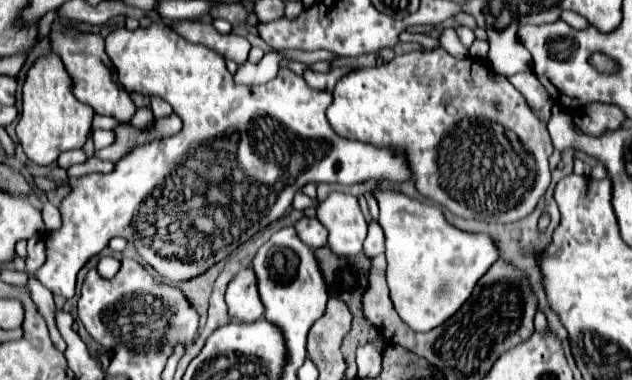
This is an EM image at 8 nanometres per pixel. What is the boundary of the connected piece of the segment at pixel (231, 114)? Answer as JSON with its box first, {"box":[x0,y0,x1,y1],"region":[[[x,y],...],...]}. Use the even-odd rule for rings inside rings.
{"box":[33,68,411,298],"region":[[[279,68],[279,74],[277,78],[269,80],[267,84],[261,84],[261,86],[239,86],[235,82],[229,84],[229,88],[225,88],[225,100],[213,100],[213,102],[207,102],[199,108],[191,108],[191,110],[185,110],[181,114],[181,120],[183,120],[183,128],[179,134],[171,136],[171,138],[165,138],[165,140],[153,140],[145,146],[141,146],[139,150],[133,150],[131,154],[127,154],[125,158],[121,158],[113,172],[109,174],[87,174],[87,176],[81,176],[81,178],[75,178],[75,176],[69,176],[69,194],[63,198],[61,206],[59,206],[59,212],[61,212],[61,228],[59,230],[53,230],[45,236],[45,248],[47,248],[47,260],[45,264],[33,274],[47,290],[51,290],[53,294],[59,294],[63,298],[71,298],[75,294],[75,280],[77,280],[77,272],[85,266],[85,262],[89,258],[93,258],[95,254],[99,254],[111,238],[115,236],[121,236],[125,238],[127,242],[133,242],[133,246],[137,248],[139,256],[153,268],[157,270],[161,276],[169,278],[171,282],[179,282],[179,280],[187,280],[187,278],[193,278],[201,272],[205,272],[207,268],[211,268],[215,262],[223,260],[225,256],[229,256],[237,246],[241,246],[243,242],[247,242],[249,238],[253,238],[259,230],[267,228],[271,222],[279,220],[291,206],[291,200],[295,196],[297,190],[301,190],[305,184],[309,182],[327,182],[327,184],[357,184],[357,182],[365,182],[365,180],[397,180],[397,182],[403,182],[403,180],[409,180],[411,178],[411,172],[405,164],[405,160],[391,152],[391,150],[383,150],[383,148],[373,148],[369,144],[363,144],[363,142],[355,142],[355,140],[345,140],[345,138],[339,138],[335,136],[335,132],[329,128],[329,122],[325,118],[325,110],[327,106],[333,102],[333,96],[327,92],[327,90],[313,90],[307,86],[307,82],[295,74],[291,68]],[[187,160],[225,160],[225,174],[221,170],[221,184],[219,184],[219,178],[211,178],[211,186],[201,186],[201,194],[185,194],[183,186],[177,186],[177,174],[183,172],[185,168],[185,162]]]}

